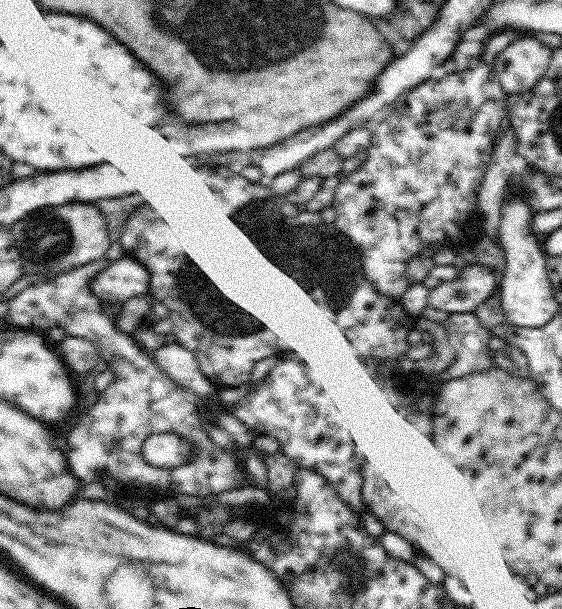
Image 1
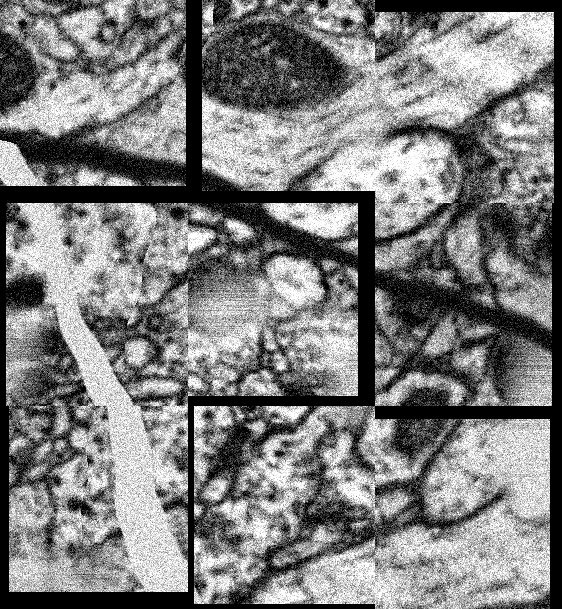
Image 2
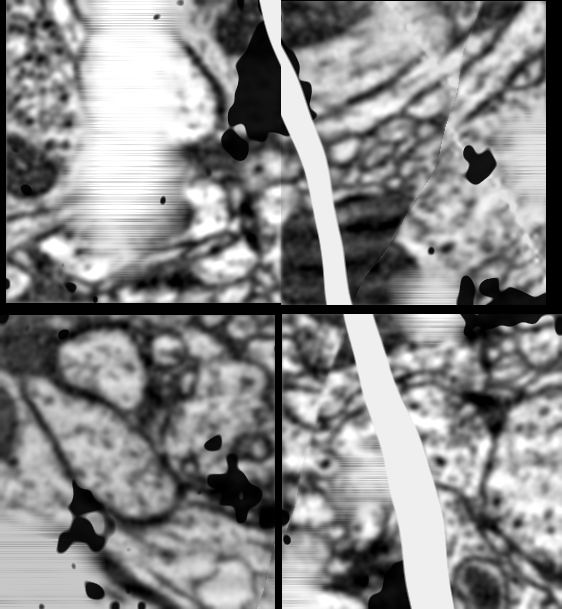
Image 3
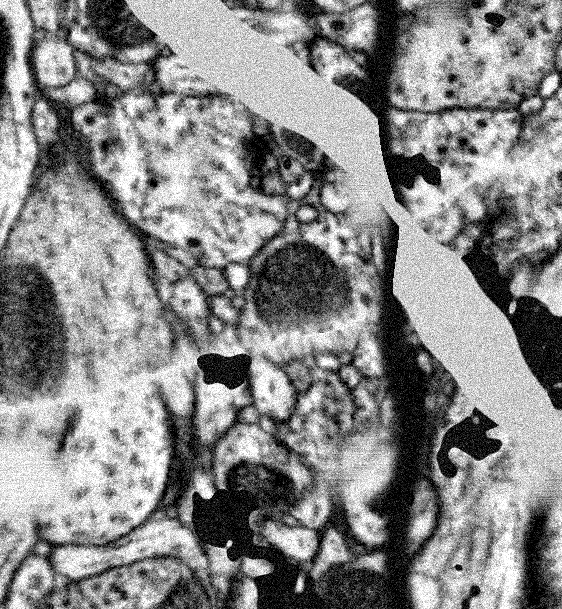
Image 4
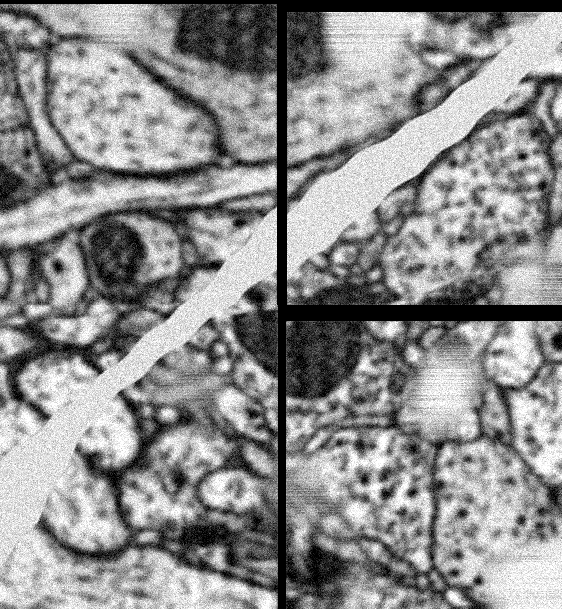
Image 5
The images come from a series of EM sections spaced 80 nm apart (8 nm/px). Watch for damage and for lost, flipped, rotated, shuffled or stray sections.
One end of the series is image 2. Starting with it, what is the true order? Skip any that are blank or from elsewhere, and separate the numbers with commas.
2, 4, 5, 1, 3

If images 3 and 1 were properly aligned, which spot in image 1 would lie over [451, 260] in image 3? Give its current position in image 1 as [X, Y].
[387, 255]

